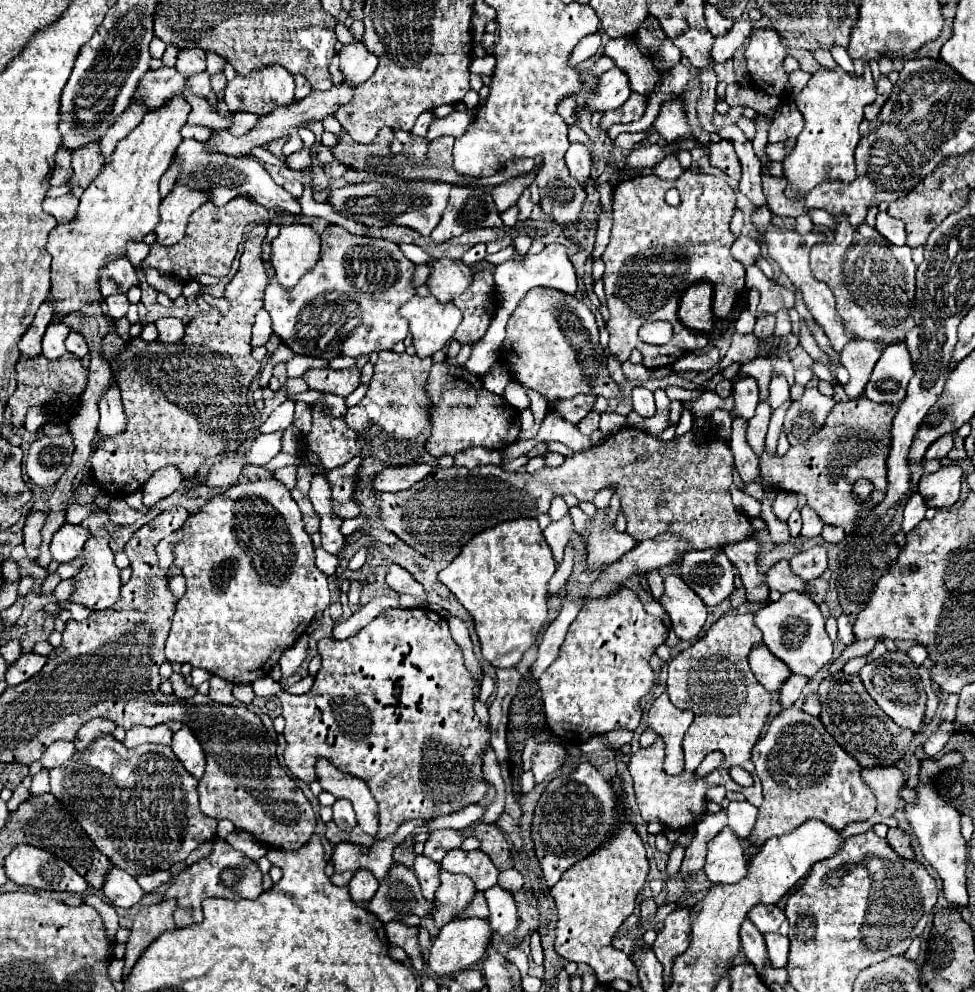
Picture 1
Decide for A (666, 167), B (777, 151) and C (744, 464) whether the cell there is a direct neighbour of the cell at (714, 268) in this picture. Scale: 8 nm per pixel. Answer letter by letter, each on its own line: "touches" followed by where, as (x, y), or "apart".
A: touches (667, 179)
B: apart
C: apart

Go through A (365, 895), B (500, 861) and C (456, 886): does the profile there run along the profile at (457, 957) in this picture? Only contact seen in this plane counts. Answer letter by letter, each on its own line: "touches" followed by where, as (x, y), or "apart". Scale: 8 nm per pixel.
A: apart
B: apart
C: touches (447, 922)

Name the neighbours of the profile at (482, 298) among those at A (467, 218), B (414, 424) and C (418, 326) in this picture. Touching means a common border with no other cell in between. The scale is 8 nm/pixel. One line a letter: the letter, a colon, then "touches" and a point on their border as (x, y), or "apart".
A: apart
B: apart
C: touches (461, 319)

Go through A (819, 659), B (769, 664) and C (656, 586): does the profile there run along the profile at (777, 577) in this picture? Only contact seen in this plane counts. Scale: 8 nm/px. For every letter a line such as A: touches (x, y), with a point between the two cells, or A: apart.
A: touches (796, 591)
B: apart
C: apart

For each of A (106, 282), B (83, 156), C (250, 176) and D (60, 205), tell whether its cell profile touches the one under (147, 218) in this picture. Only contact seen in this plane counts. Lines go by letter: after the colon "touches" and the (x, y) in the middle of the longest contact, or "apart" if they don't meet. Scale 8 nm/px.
A: touches (101, 271)
B: touches (94, 179)
C: touches (177, 147)
D: touches (74, 214)

